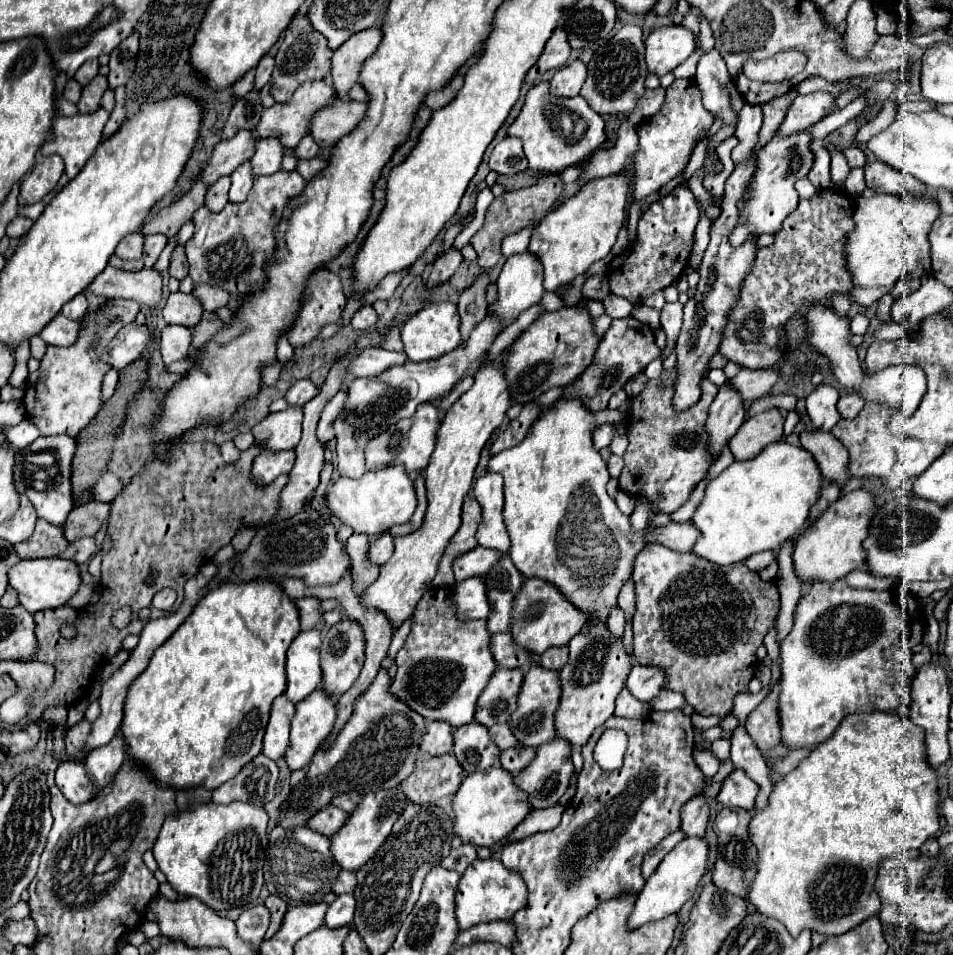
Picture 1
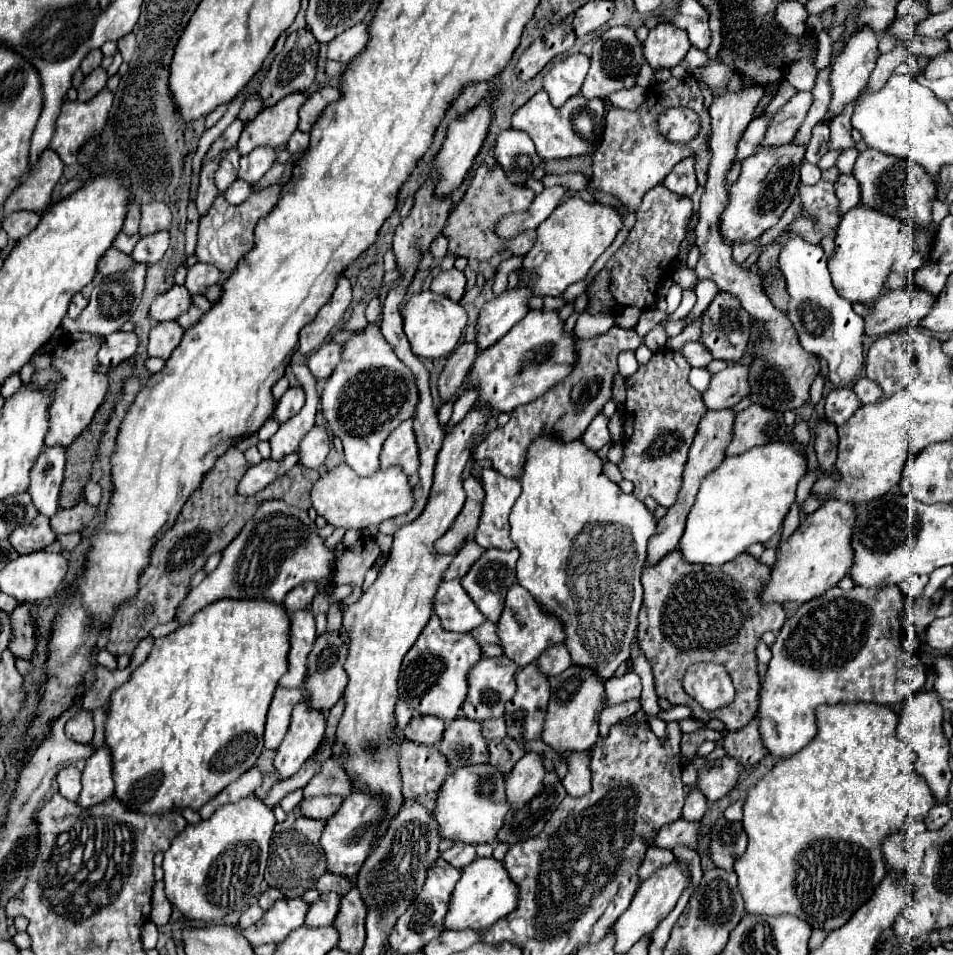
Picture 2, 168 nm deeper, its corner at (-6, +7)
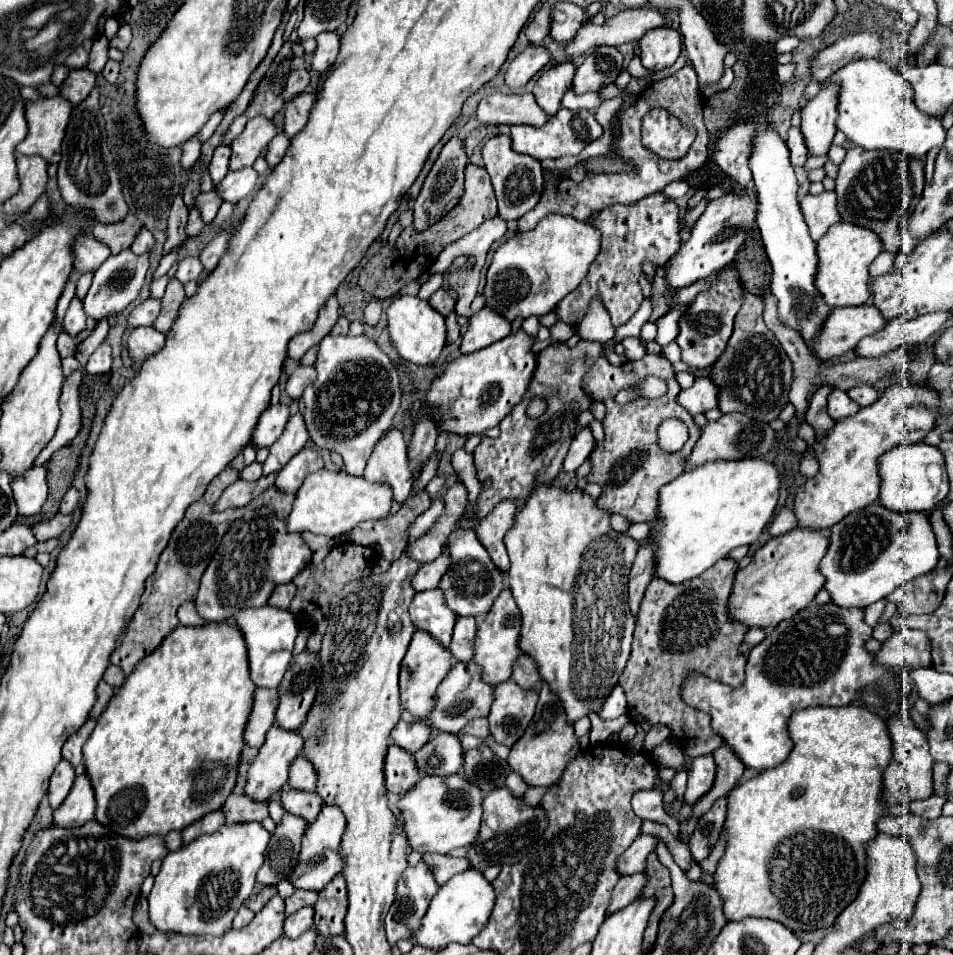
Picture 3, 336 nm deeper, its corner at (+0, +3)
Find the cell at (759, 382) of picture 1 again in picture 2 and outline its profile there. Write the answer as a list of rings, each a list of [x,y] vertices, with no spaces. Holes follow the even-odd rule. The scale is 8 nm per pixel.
[[[734,363],[712,377],[708,389],[702,393],[702,399],[708,409],[726,409],[734,407],[748,395],[748,367],[742,363]]]

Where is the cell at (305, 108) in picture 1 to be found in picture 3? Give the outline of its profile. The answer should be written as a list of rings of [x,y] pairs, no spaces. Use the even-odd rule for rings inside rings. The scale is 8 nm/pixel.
[[[254,117],[246,123],[244,131],[232,141],[232,157],[230,157],[230,171],[244,169],[254,165],[254,161],[262,155],[266,145],[276,135],[276,127],[266,117]]]

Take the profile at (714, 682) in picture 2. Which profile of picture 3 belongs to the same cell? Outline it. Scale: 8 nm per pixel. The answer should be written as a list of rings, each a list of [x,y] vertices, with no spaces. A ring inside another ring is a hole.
[[[808,605],[804,611],[796,613],[796,617],[780,623],[776,629],[768,631],[766,639],[752,647],[748,663],[746,663],[746,679],[740,687],[730,687],[718,681],[712,681],[704,675],[692,673],[688,681],[684,683],[684,701],[688,701],[692,707],[708,713],[712,717],[710,725],[716,735],[722,737],[722,741],[738,755],[738,759],[744,763],[744,767],[754,771],[764,771],[770,767],[780,765],[790,749],[792,741],[788,737],[786,721],[788,717],[800,709],[800,707],[812,707],[812,705],[824,705],[824,707],[844,707],[850,705],[856,695],[866,687],[878,687],[886,695],[896,695],[900,691],[906,691],[906,683],[900,683],[892,669],[876,667],[872,655],[864,649],[864,641],[872,637],[872,627],[864,623],[864,609],[836,609],[836,605]]]

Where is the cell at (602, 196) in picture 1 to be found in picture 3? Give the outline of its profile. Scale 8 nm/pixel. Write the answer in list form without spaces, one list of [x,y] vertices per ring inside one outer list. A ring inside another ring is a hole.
[[[546,215],[532,231],[526,233],[516,233],[512,239],[502,243],[488,267],[486,275],[486,287],[484,287],[484,297],[486,305],[494,313],[502,315],[508,321],[514,321],[516,317],[542,317],[550,313],[570,291],[574,291],[580,281],[586,277],[590,263],[596,259],[596,253],[600,249],[600,231],[592,229],[590,223],[586,221],[576,221],[568,215]]]

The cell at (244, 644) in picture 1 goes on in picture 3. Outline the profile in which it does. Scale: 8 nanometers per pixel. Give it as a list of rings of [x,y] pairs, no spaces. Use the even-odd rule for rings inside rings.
[[[206,623],[202,627],[182,627],[178,625],[166,639],[164,645],[156,653],[150,653],[136,665],[136,669],[126,677],[124,685],[116,689],[114,697],[110,699],[106,711],[100,715],[92,737],[84,743],[84,767],[86,775],[94,787],[96,793],[96,815],[94,819],[108,827],[112,833],[128,839],[142,839],[146,835],[166,835],[168,831],[182,831],[194,821],[202,819],[204,815],[220,809],[226,801],[226,797],[232,793],[234,783],[236,783],[236,773],[238,773],[238,759],[240,751],[244,747],[244,725],[248,721],[248,709],[252,709],[252,693],[256,685],[250,681],[248,673],[248,655],[246,655],[246,645],[244,637],[238,633],[238,629],[230,623],[214,625]]]

